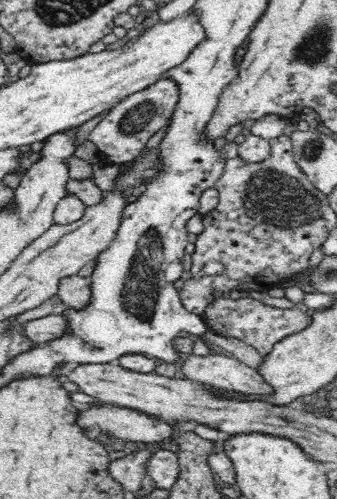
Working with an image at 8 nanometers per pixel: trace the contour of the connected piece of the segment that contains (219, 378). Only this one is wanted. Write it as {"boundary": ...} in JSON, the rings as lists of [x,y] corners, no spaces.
{"boundary":[[[209,352],[198,356],[189,353],[182,360],[182,371],[186,378],[244,395],[268,395],[271,385],[258,373],[257,369],[243,364],[239,359]]]}

